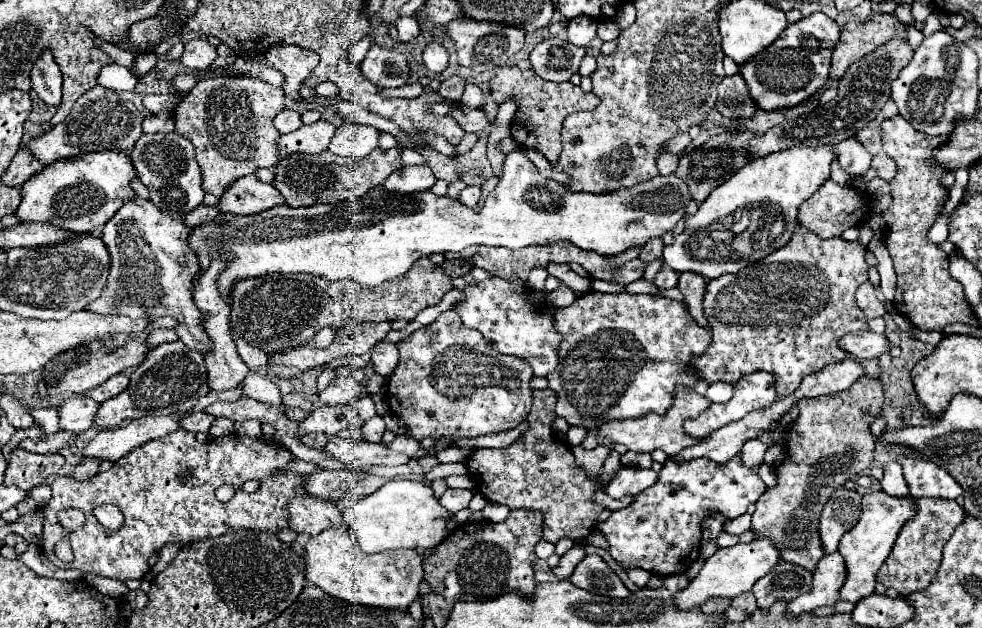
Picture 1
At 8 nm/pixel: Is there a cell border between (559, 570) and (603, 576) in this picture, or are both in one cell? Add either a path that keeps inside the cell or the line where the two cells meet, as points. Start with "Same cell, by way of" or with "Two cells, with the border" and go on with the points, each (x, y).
Two cells, with the border (569, 579), (575, 571), (577, 564), (586, 555)

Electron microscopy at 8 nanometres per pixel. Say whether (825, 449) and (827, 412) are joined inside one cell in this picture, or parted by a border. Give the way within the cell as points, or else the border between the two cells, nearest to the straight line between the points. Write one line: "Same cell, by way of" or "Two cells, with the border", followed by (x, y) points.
Same cell, by way of (837, 434)

